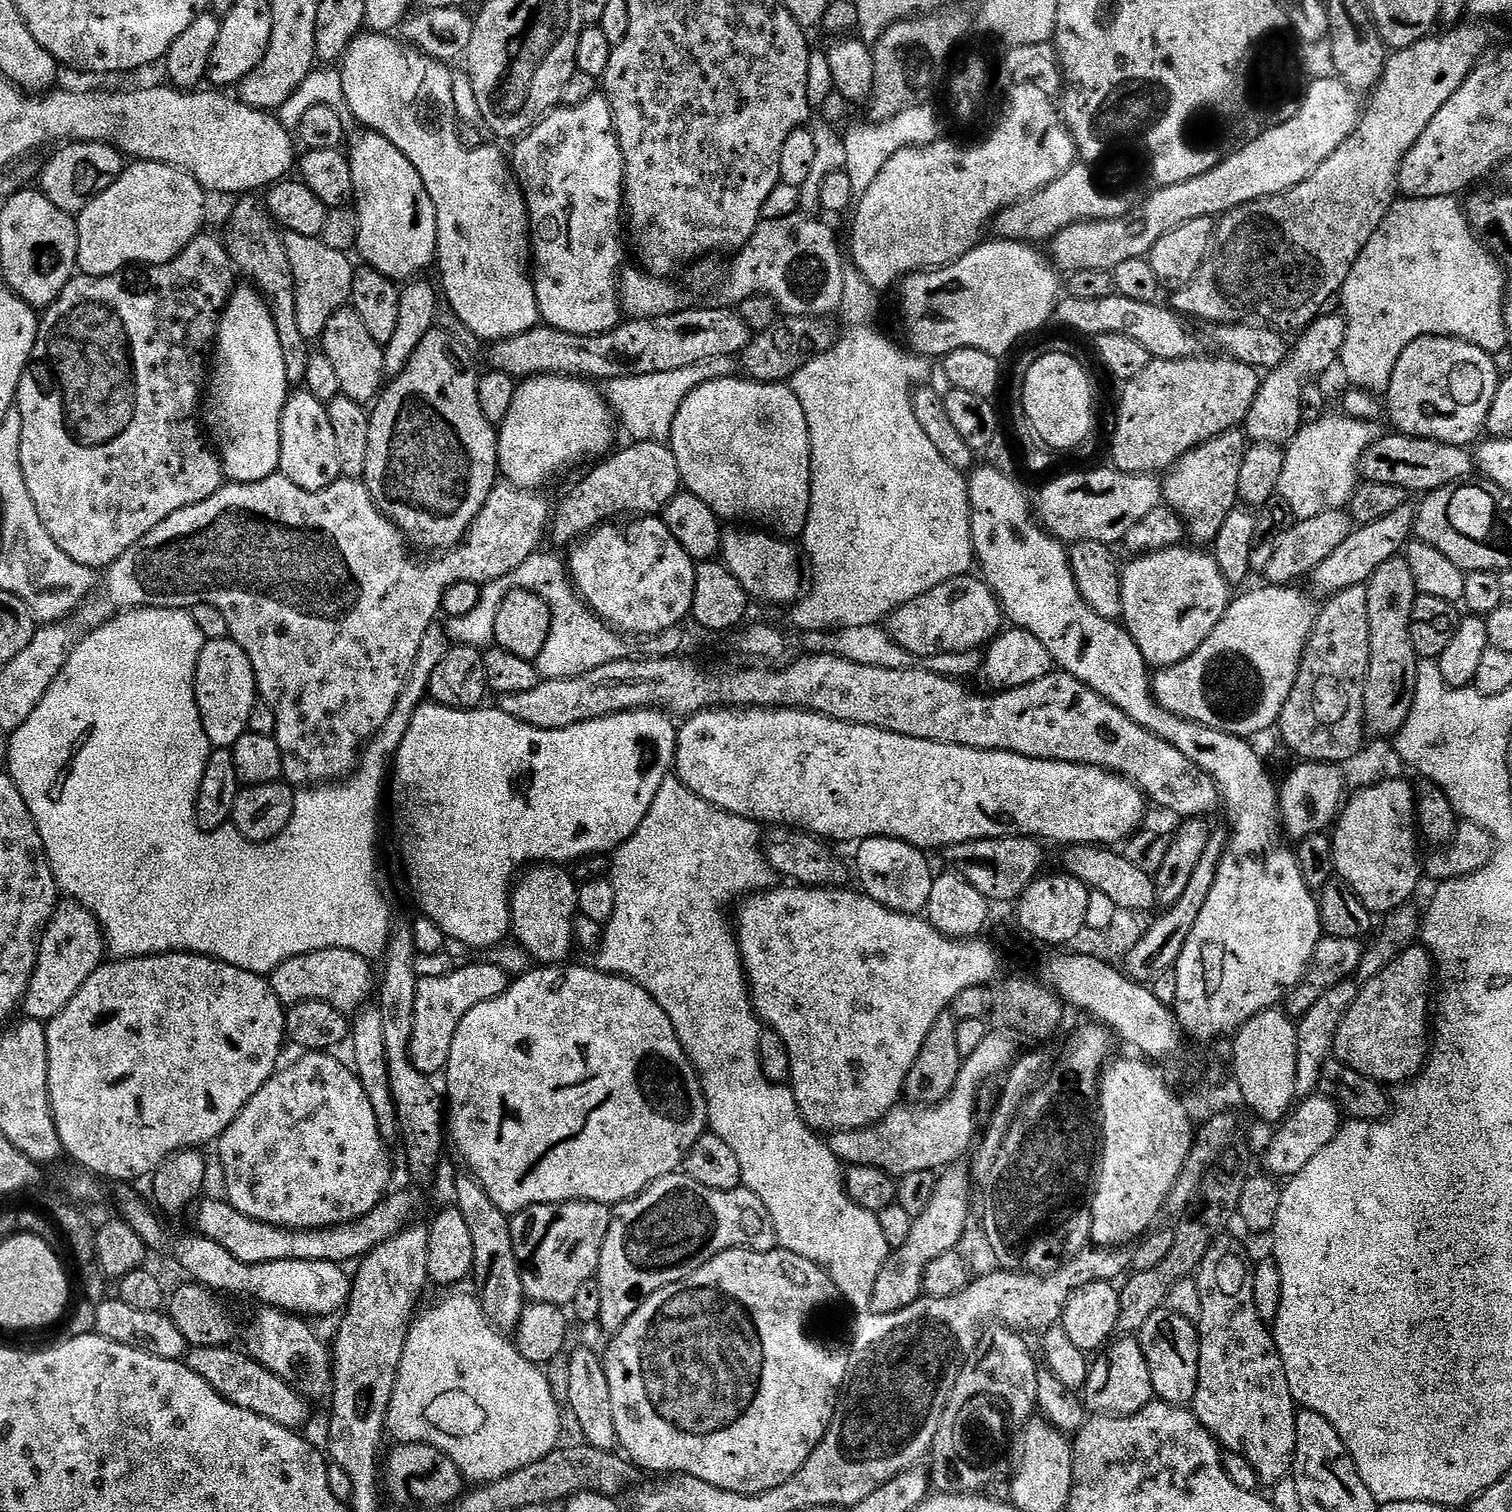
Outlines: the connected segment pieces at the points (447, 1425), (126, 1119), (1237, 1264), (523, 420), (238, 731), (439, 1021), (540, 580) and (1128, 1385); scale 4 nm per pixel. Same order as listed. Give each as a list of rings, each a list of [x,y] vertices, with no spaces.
[[[456,1296],[449,1304],[444,1304],[441,1308],[436,1308],[433,1312],[428,1312],[424,1317],[417,1319],[413,1323],[408,1341],[402,1354],[400,1372],[396,1376],[396,1389],[392,1395],[392,1407],[388,1409],[387,1427],[397,1437],[401,1444],[432,1444],[438,1451],[448,1455],[455,1464],[458,1465],[467,1481],[473,1485],[483,1486],[492,1484],[496,1480],[506,1478],[526,1466],[541,1460],[543,1456],[548,1456],[555,1452],[560,1440],[560,1404],[556,1401],[556,1392],[552,1389],[552,1384],[548,1381],[548,1376],[543,1367],[532,1364],[520,1353],[516,1347],[503,1333],[499,1331],[495,1323],[484,1313],[483,1306],[479,1299],[463,1300]]]
[[[165,952],[162,956],[137,956],[135,958],[116,958],[111,962],[105,962],[96,969],[96,973],[78,990],[78,994],[73,1000],[67,1004],[63,1010],[47,1021],[48,1030],[48,1101],[52,1104],[52,1117],[56,1123],[56,1129],[60,1135],[60,1146],[65,1153],[68,1152],[81,1164],[80,1168],[87,1170],[89,1173],[95,1174],[97,1177],[105,1176],[108,1180],[116,1180],[115,1182],[136,1182],[139,1176],[151,1177],[163,1165],[169,1156],[173,1156],[176,1152],[185,1150],[200,1150],[211,1142],[219,1141],[225,1130],[229,1128],[238,1118],[240,1111],[254,1098],[254,1094],[258,1094],[258,1090],[262,1090],[262,1086],[271,1076],[275,1076],[278,1071],[276,1063],[280,1060],[280,1051],[286,1045],[286,1008],[280,1003],[276,993],[272,991],[271,983],[263,976],[256,976],[253,972],[246,970],[238,970],[229,964],[223,964],[221,960],[213,960],[210,956],[197,956],[191,952]]]
[[[1221,1235],[1206,1250],[1195,1282],[1201,1299],[1198,1319],[1200,1333],[1200,1357],[1198,1358],[1198,1386],[1191,1407],[1207,1432],[1212,1433],[1221,1449],[1237,1452],[1242,1459],[1260,1475],[1264,1484],[1287,1481],[1292,1470],[1292,1459],[1296,1457],[1296,1414],[1298,1405],[1292,1399],[1292,1391],[1286,1378],[1284,1363],[1276,1345],[1276,1337],[1264,1325],[1256,1309],[1256,1288],[1248,1273],[1248,1264],[1240,1248],[1228,1237]]]
[[[539,374],[529,376],[523,382],[515,385],[515,392],[512,395],[509,410],[504,415],[503,420],[498,424],[498,439],[496,442],[496,463],[498,465],[499,475],[505,476],[507,483],[513,488],[521,490],[540,490],[543,484],[551,482],[555,476],[563,474],[567,468],[576,468],[583,460],[592,460],[591,462],[599,461],[601,458],[607,457],[613,451],[612,443],[616,440],[616,428],[618,432],[618,416],[614,411],[613,405],[606,399],[602,393],[596,389],[597,385],[588,378],[577,378],[575,376],[554,376],[549,374]]]
[[[229,638],[205,643],[196,667],[196,701],[206,738],[213,749],[231,749],[238,738],[249,731],[252,711],[258,705],[256,675],[246,650],[242,650],[235,640]]]
[[[468,964],[465,968],[456,968],[453,972],[446,973],[445,976],[420,978],[417,982],[412,1031],[414,1066],[431,1077],[435,1077],[436,1072],[443,1073],[447,1069],[450,1046],[462,1018],[466,1018],[466,1014],[470,1014],[474,1006],[501,996],[509,983],[510,976],[496,964]]]
[[[542,550],[533,552],[521,566],[515,567],[502,578],[483,585],[474,610],[468,612],[465,617],[451,618],[445,623],[449,643],[457,647],[468,645],[481,650],[491,647],[496,638],[494,625],[497,621],[498,606],[510,592],[524,589],[542,598],[552,612],[552,629],[542,653],[544,665],[541,663],[538,668],[543,679],[559,682],[559,680],[572,680],[575,676],[584,678],[589,672],[598,670],[610,662],[629,659],[628,644],[624,641],[627,639],[615,627],[607,628],[595,616],[597,613],[584,603],[570,579],[565,561],[563,564],[558,557],[542,552]]]
[[[1113,1339],[1091,1361],[1088,1380],[1082,1389],[1082,1396],[1085,1396],[1083,1399],[1087,1407],[1093,1413],[1102,1416],[1135,1416],[1148,1404],[1153,1403],[1154,1393],[1150,1382],[1150,1370],[1146,1366],[1146,1358],[1140,1349],[1139,1339]]]

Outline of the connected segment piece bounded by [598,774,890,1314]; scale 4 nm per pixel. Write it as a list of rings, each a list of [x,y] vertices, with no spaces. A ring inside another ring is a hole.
[[[669,774],[658,786],[658,794],[654,794],[654,802],[642,818],[638,830],[634,830],[632,837],[624,844],[620,845],[614,853],[616,859],[616,876],[614,883],[618,889],[618,921],[620,920],[620,936],[632,948],[612,948],[608,940],[600,944],[600,961],[598,967],[600,971],[614,976],[622,976],[625,980],[633,980],[635,984],[641,984],[650,995],[662,1006],[664,1013],[672,1019],[672,1024],[676,1027],[676,1037],[684,1045],[691,1061],[696,1066],[697,1072],[702,1077],[704,1086],[704,1097],[708,1100],[708,1123],[711,1131],[718,1138],[722,1138],[738,1154],[738,1162],[742,1170],[742,1184],[747,1191],[751,1192],[757,1201],[760,1200],[763,1211],[772,1219],[772,1225],[776,1231],[776,1238],[779,1247],[788,1252],[798,1254],[810,1262],[819,1264],[828,1277],[836,1283],[836,1291],[841,1297],[844,1296],[860,1311],[860,1314],[867,1313],[871,1306],[871,1298],[874,1294],[875,1283],[878,1282],[878,1276],[887,1262],[890,1249],[886,1242],[886,1235],[883,1234],[878,1215],[875,1211],[868,1211],[860,1204],[856,1203],[848,1196],[845,1188],[846,1168],[842,1161],[823,1139],[819,1140],[815,1136],[813,1129],[809,1127],[796,1102],[796,1095],[791,1087],[771,1084],[762,1074],[760,1069],[760,1034],[762,1031],[762,1021],[756,1014],[755,1007],[750,995],[750,984],[743,968],[743,959],[738,957],[738,940],[730,932],[730,924],[724,912],[726,905],[736,901],[738,898],[759,894],[769,891],[773,887],[774,869],[768,861],[767,855],[762,851],[762,832],[760,836],[761,825],[754,820],[748,820],[742,816],[735,816],[732,813],[716,809],[705,800],[694,795],[679,777]]]

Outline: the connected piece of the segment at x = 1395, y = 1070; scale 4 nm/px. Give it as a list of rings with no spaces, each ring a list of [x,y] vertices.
[[[1413,946],[1367,981],[1338,1026],[1332,1047],[1335,1059],[1377,1084],[1403,1085],[1411,1081],[1426,1063],[1424,995],[1428,992],[1428,979],[1433,976],[1434,961],[1428,949]]]

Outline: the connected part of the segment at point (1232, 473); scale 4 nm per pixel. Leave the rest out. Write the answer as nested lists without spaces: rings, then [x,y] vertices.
[[[1241,431],[1224,432],[1220,436],[1213,436],[1198,447],[1192,448],[1177,463],[1176,470],[1190,478],[1191,493],[1186,502],[1189,508],[1186,524],[1189,535],[1200,543],[1197,545],[1211,545],[1220,533],[1225,518],[1237,505],[1239,499],[1237,494],[1238,475],[1246,451],[1245,442],[1245,435]]]

